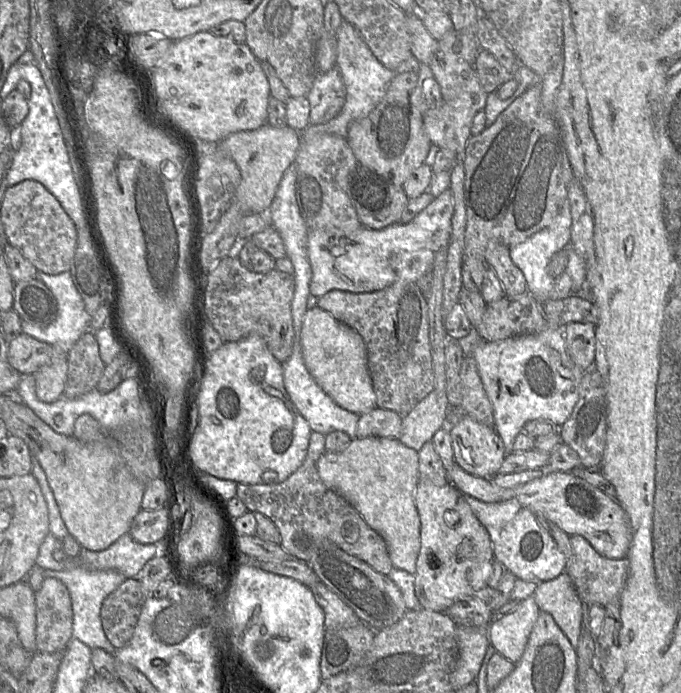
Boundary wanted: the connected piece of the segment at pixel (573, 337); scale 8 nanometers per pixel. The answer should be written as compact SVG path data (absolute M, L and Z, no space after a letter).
M572 322L563 329L565 346L571 360L583 371L594 365L596 327L591 323Z

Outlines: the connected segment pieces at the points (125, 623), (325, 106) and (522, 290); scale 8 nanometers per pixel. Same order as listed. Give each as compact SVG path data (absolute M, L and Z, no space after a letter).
M139 577L126 579L103 601L102 627L116 650L131 640L145 601Z
M337 66L317 75L307 98L311 125L325 124L338 115L345 103L346 88Z
M500 242L490 243L483 259L501 281L507 296L518 298L528 292L525 276L512 261L508 246Z

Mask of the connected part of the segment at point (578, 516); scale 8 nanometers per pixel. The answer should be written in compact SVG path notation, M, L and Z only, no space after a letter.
M455 463L447 473L448 482L463 494L484 502L516 499L533 513L541 513L569 536L580 535L602 556L610 559L626 558L632 532L626 512L616 499L592 486L571 472L547 470L544 475L515 488L502 488L492 478L472 475Z

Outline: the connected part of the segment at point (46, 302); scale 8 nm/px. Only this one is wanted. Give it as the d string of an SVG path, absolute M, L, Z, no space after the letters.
M38 279L14 283L13 309L22 320L39 327L49 326L58 315L56 298Z

